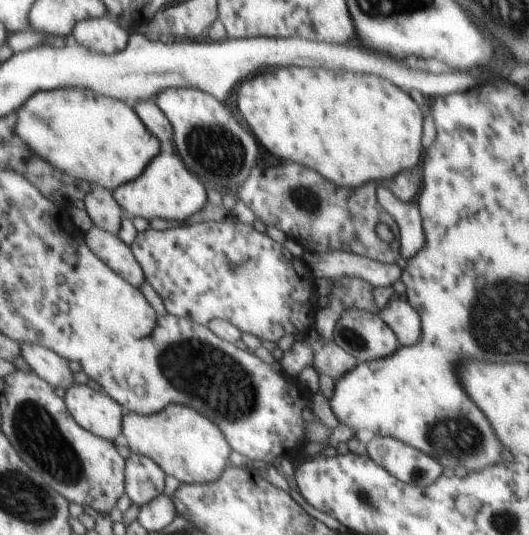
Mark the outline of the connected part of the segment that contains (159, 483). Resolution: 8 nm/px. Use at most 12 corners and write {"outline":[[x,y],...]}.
{"outline":[[126,456],[126,493],[138,507],[168,491],[165,470]]}

